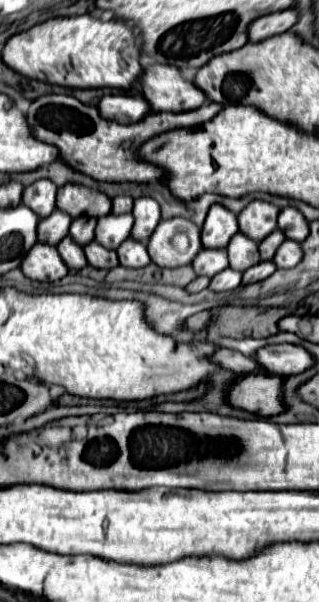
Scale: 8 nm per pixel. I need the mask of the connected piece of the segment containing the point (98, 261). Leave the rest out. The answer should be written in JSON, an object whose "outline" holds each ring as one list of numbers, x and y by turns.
{"outline":[[95,240,89,242,83,250,85,250,85,256,87,256,87,260,89,260,89,264,91,264,93,268,105,268,105,270,111,270,111,268,119,266,117,252,115,252,115,250,103,248,103,246,97,244]]}

